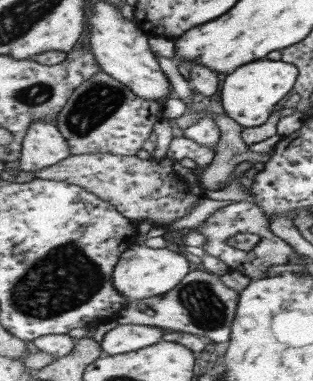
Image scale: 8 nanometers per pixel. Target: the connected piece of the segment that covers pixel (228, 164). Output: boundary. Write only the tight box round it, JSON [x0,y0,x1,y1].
[201,113,273,195]

